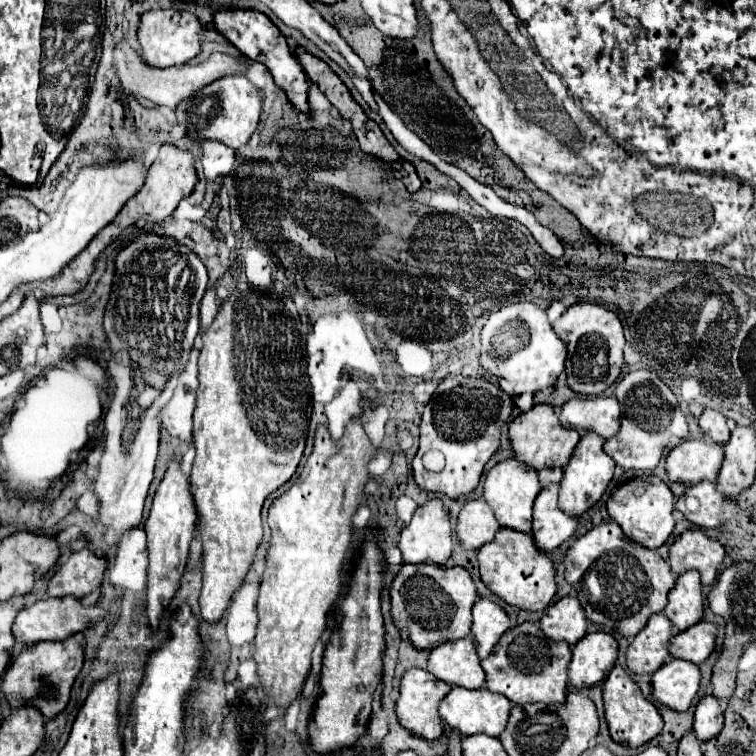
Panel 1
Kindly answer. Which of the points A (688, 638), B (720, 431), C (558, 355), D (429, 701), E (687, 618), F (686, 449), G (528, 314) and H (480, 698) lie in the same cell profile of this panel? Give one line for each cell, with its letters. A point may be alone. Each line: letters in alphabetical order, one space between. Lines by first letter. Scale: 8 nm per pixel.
A
B
C G
D
E
F
H

